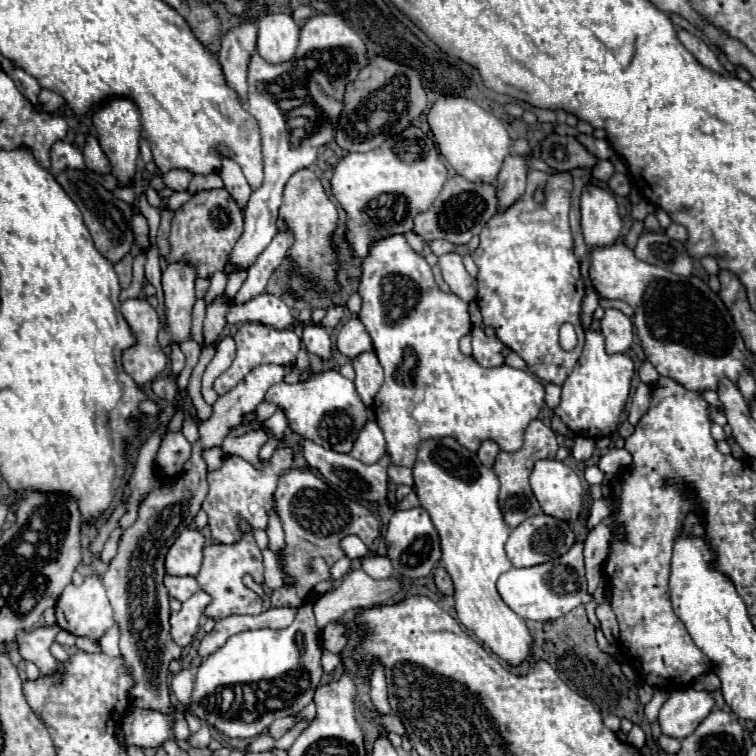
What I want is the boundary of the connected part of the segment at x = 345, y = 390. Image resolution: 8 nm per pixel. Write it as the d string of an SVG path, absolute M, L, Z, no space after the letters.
M337 370L309 374L307 380L295 384L273 384L265 394L265 402L271 402L285 412L287 422L295 434L337 452L349 452L363 424L367 422L367 408L361 402L355 384Z

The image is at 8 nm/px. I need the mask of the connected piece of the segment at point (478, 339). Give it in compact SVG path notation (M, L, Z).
M473 328L473 352L475 352L475 360L483 366L483 368L497 368L505 364L505 356L503 356L503 342L491 334L487 336L481 328Z

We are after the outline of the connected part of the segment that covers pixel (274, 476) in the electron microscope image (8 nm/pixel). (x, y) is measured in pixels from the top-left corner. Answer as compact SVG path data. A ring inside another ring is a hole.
M277 448L277 452L271 456L267 464L263 464L261 470L255 470L249 462L245 462L239 456L225 456L223 466L215 472L207 474L209 482L209 494L203 502L203 510L209 516L211 536L221 544L237 544L243 530L241 520L245 520L251 530L267 528L267 512L273 506L273 492L279 476L291 468L293 462L293 450L291 448Z

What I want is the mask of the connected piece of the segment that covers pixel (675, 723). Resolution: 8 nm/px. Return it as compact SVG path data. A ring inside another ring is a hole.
M673 690L659 710L659 724L663 734L673 738L689 736L697 724L713 710L713 706L715 698L707 690Z

